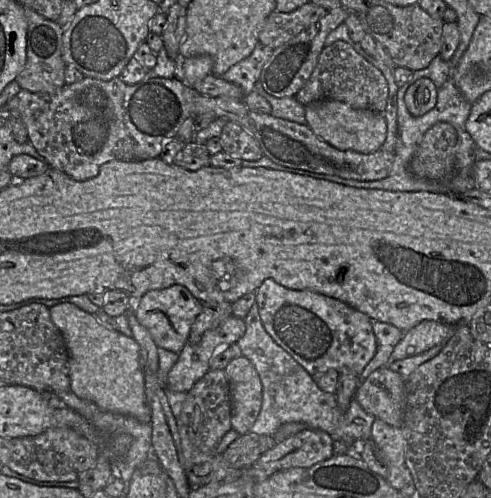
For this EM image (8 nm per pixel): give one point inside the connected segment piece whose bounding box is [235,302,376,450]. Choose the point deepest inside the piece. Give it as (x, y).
(290, 394)

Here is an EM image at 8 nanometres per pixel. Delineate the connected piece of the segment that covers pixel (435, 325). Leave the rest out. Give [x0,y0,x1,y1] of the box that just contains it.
[389,321,457,363]

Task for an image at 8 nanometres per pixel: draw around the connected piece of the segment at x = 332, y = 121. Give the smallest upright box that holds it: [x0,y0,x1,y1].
[306,100,387,154]

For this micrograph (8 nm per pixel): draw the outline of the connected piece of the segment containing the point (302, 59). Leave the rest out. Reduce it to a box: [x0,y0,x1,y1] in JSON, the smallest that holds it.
[259,7,350,98]

